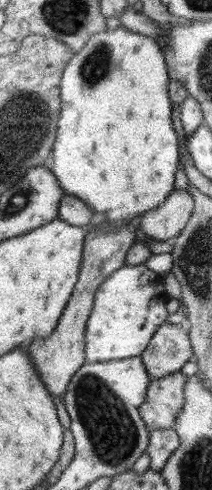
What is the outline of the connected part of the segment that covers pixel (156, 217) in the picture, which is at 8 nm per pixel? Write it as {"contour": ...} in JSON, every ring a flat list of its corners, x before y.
{"contour":[[188,188,173,189,162,205,139,218,141,230,156,241,171,241,187,226,193,209,194,198]]}

